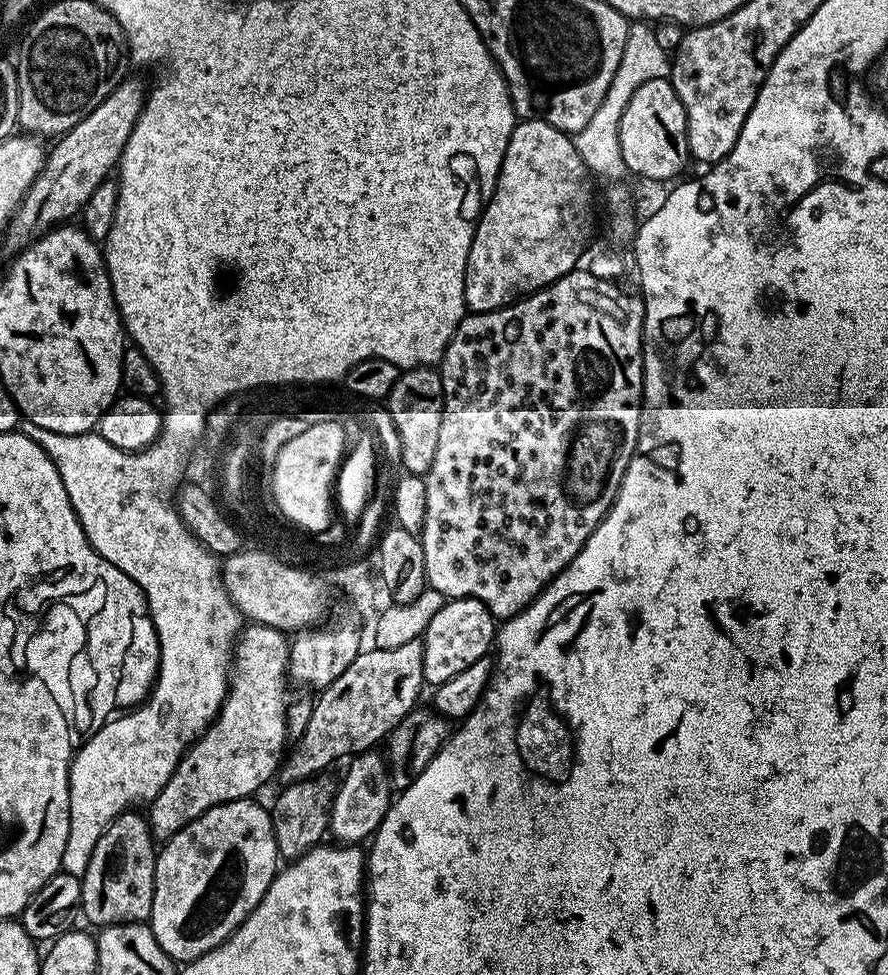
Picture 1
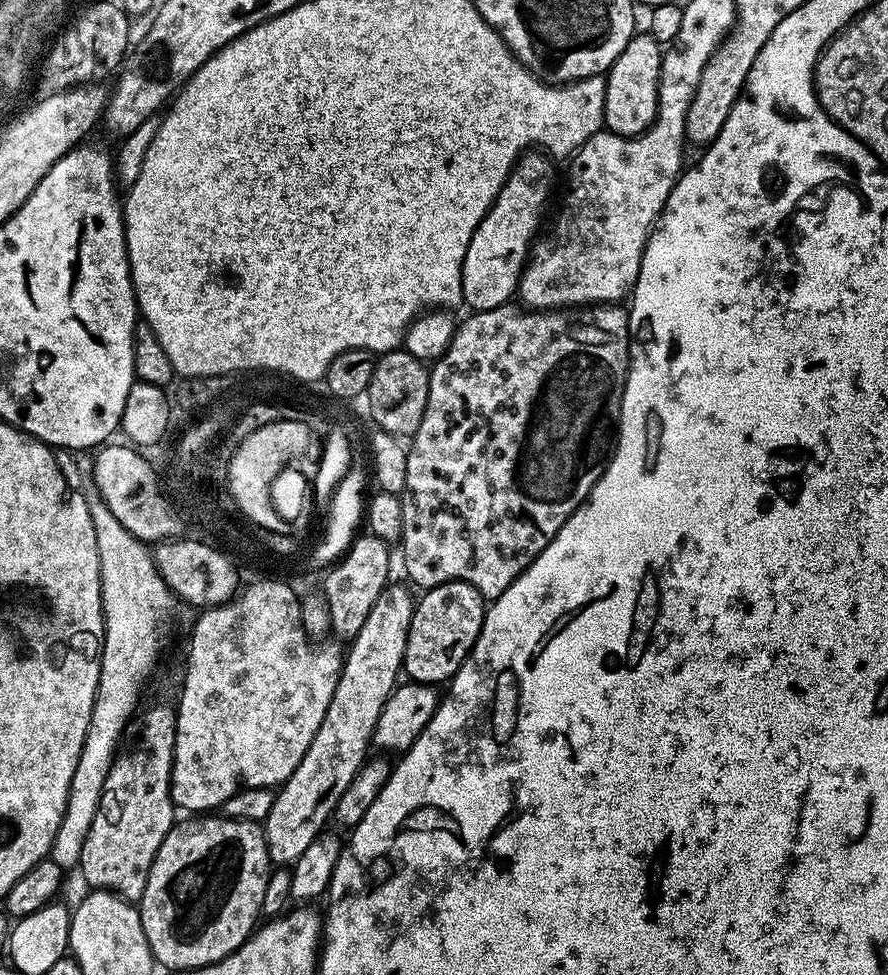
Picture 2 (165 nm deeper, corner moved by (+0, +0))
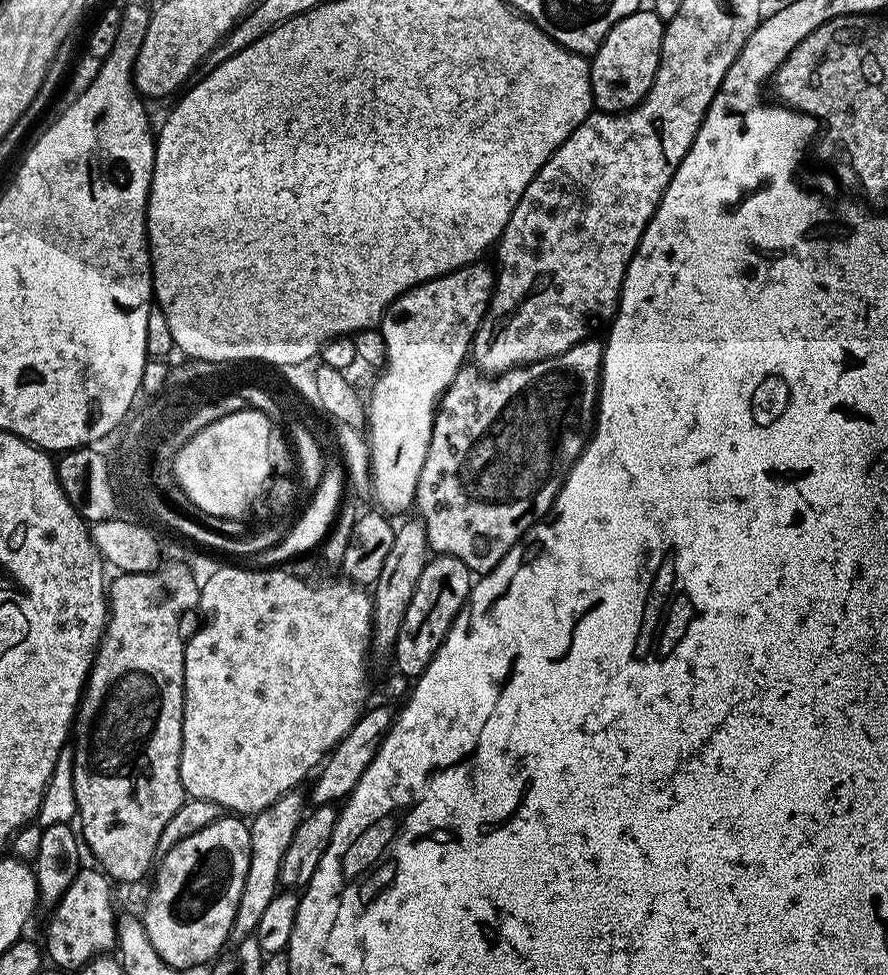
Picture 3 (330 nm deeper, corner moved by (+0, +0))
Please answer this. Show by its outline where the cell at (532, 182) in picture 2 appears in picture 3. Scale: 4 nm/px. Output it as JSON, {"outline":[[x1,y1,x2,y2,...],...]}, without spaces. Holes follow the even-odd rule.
{"outline":[[484,262,468,264,465,268,447,272,444,276,428,280,426,283,410,289,409,292,404,292,398,300,387,308,384,312,383,320,381,320,378,325,380,334,385,340,385,362,383,367,379,369,378,375,380,375,380,377,372,384,372,393,367,393,366,396,366,456,372,459,372,496,376,499,375,507,389,517,396,518,399,512,404,512,407,508,409,511,416,503,418,474,422,474,422,462,426,462,426,450,430,450,430,434,434,426,436,407,440,405,440,399,444,397,444,392,450,386,450,382,454,382,454,378,460,373,461,368,465,367,466,361,469,359,472,339,475,338,476,331,480,328,480,323,484,320,484,315,488,313,488,303,492,300,492,290,495,286,496,274,489,265,487,268]]}

